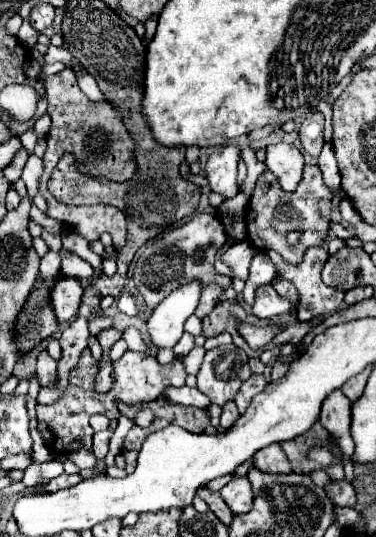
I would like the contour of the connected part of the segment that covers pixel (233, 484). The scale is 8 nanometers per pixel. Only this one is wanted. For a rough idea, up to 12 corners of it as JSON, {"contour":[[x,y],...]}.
{"contour":[[232,477],[220,495],[236,515],[252,509],[248,477]]}

